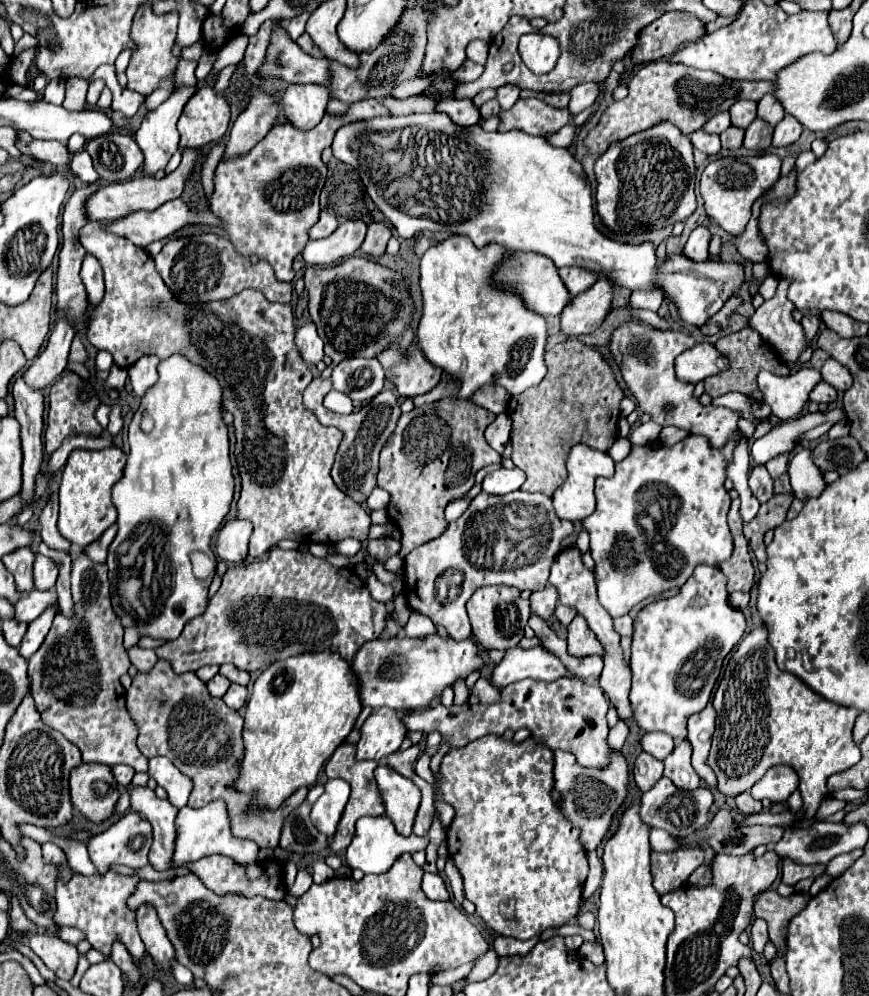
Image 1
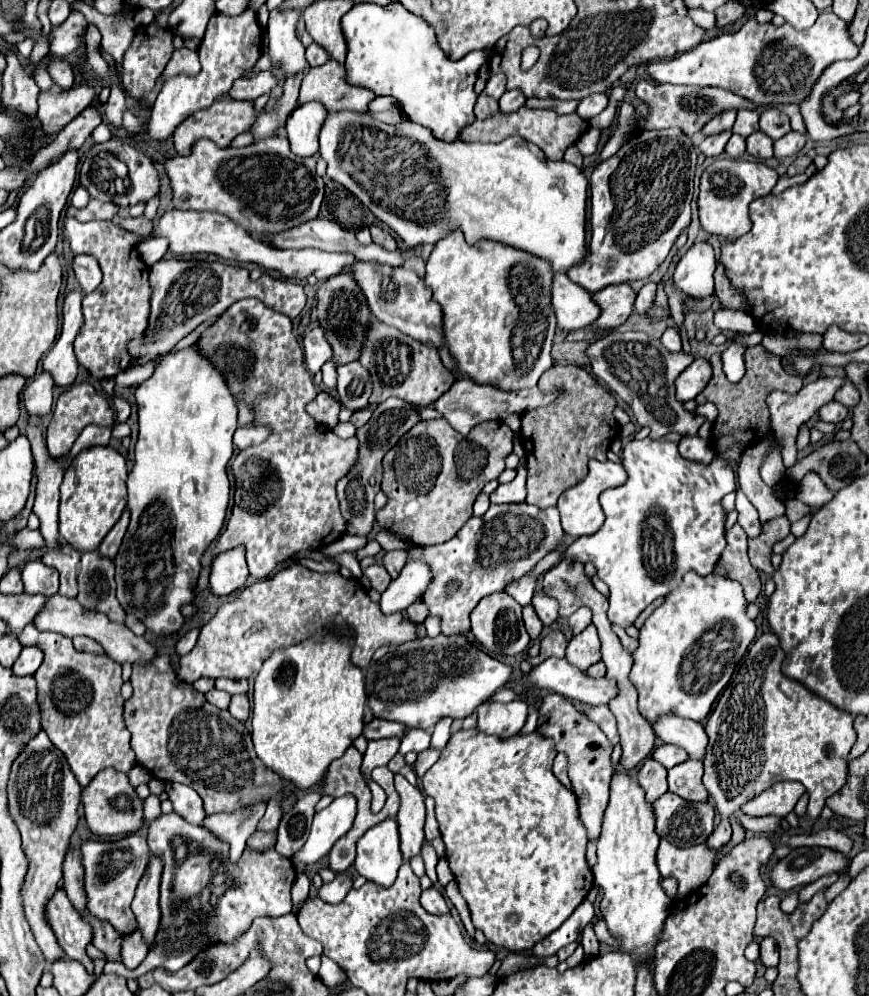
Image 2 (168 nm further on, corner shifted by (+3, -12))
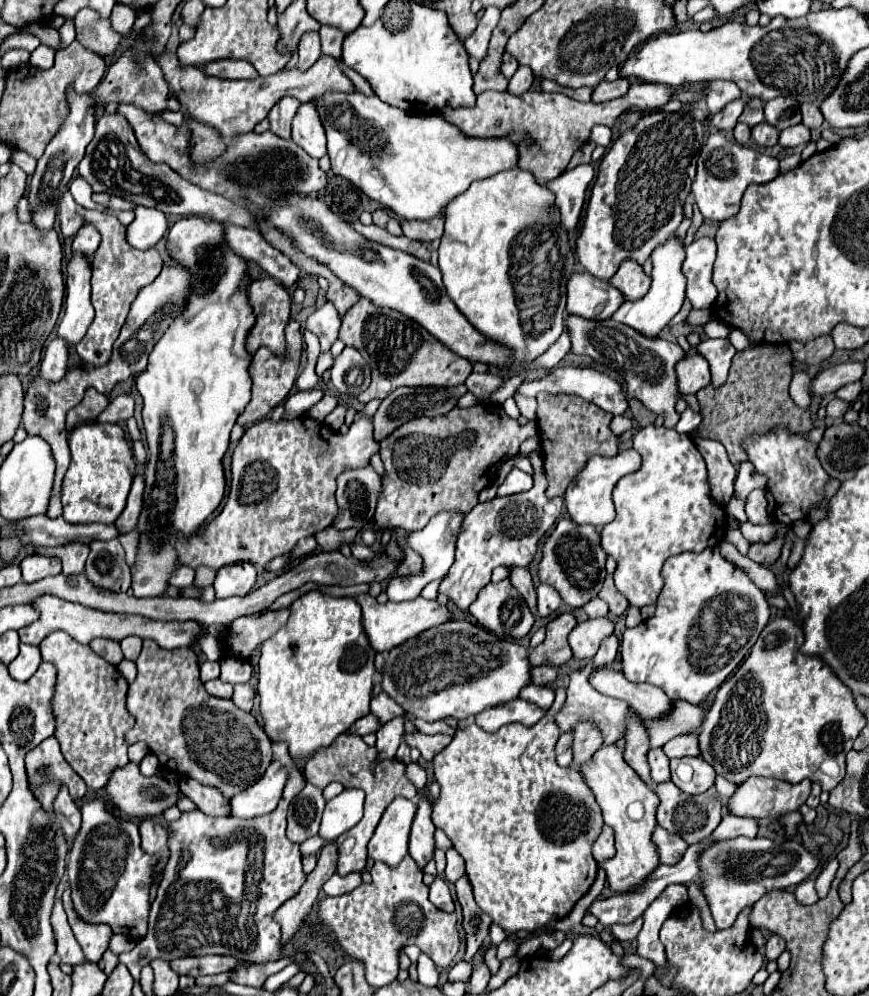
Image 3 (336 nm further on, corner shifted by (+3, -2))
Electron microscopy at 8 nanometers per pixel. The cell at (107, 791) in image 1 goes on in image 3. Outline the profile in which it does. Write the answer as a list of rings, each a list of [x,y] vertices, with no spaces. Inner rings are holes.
[[[127,763],[125,767],[111,771],[111,777],[103,789],[105,789],[109,803],[115,809],[119,809],[127,817],[139,817],[139,819],[149,819],[153,815],[161,815],[163,809],[175,805],[177,795],[179,795],[177,785],[169,785],[165,779],[159,779],[159,777],[143,777],[139,773],[139,765],[135,765],[135,763]]]

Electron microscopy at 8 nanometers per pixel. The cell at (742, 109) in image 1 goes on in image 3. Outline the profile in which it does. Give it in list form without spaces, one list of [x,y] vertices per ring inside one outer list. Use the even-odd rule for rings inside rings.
[[[757,97],[749,99],[743,113],[741,113],[741,117],[739,117],[739,121],[749,125],[749,127],[755,127],[757,123],[761,123],[763,121],[763,101],[757,99]]]

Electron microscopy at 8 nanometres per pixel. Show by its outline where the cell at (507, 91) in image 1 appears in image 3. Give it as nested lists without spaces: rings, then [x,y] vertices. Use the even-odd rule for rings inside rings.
[[[519,67],[519,69],[515,71],[515,75],[509,79],[507,91],[509,91],[511,95],[521,95],[521,93],[525,93],[525,91],[531,87],[531,83],[533,83],[533,73],[531,73],[531,69],[529,69],[529,67]]]

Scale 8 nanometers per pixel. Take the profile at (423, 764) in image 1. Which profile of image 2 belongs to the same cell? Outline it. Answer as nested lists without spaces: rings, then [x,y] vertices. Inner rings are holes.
[[[425,749],[423,753],[417,753],[417,761],[415,761],[415,773],[417,773],[417,777],[423,777],[425,775],[425,771],[435,763],[439,759],[439,751],[437,749]]]

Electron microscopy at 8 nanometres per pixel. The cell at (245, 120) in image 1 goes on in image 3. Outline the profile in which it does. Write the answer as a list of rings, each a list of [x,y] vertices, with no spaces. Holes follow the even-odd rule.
[[[307,33],[301,37],[299,51],[297,51],[297,69],[307,71],[319,57],[321,57],[321,45],[319,45],[319,35],[317,33]]]

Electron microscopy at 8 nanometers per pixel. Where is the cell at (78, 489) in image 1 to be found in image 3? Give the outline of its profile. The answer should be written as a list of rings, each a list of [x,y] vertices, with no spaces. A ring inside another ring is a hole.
[[[85,423],[69,433],[71,465],[63,479],[63,519],[69,523],[113,523],[127,501],[135,459],[125,431],[113,423]]]

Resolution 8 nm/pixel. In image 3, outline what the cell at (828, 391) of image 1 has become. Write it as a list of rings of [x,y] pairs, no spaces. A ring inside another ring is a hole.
[[[837,397],[827,403],[827,415],[833,417],[833,419],[841,419],[847,409],[849,409],[849,403],[847,403],[847,401],[841,401],[841,399],[837,399]]]

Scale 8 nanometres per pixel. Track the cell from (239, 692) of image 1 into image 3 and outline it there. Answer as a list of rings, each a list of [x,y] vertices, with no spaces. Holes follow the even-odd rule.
[[[241,683],[241,685],[235,685],[235,693],[233,693],[233,703],[243,709],[243,711],[251,711],[253,707],[253,697],[255,697],[255,691],[249,683]]]

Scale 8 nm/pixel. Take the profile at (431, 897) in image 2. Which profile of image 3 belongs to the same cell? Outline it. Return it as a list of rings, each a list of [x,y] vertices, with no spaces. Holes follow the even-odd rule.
[[[435,877],[435,881],[429,887],[429,901],[433,901],[439,909],[443,911],[453,911],[453,899],[451,899],[451,891],[447,887],[447,883],[439,877]]]

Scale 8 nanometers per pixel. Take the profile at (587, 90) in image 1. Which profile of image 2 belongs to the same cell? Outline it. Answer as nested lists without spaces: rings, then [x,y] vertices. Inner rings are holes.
[[[595,93],[593,97],[581,99],[581,103],[579,103],[579,107],[577,107],[577,115],[579,115],[579,117],[585,117],[585,119],[593,119],[593,117],[599,115],[605,107],[607,107],[607,95],[605,95],[605,93]]]

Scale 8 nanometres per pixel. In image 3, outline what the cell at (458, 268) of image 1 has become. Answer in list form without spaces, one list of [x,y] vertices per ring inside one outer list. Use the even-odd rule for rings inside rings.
[[[509,169],[489,179],[475,181],[447,205],[445,233],[439,245],[443,285],[455,307],[469,323],[493,343],[511,349],[513,361],[523,365],[537,359],[563,331],[567,279],[575,267],[573,241],[557,223],[553,193],[539,185],[531,171]]]

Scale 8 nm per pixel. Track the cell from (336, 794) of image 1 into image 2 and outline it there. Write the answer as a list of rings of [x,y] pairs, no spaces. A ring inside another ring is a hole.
[[[353,795],[337,797],[329,807],[315,813],[311,835],[305,843],[305,847],[291,859],[295,865],[301,863],[315,863],[321,857],[329,853],[329,849],[335,845],[337,839],[341,839],[355,821],[357,815],[357,803]]]

